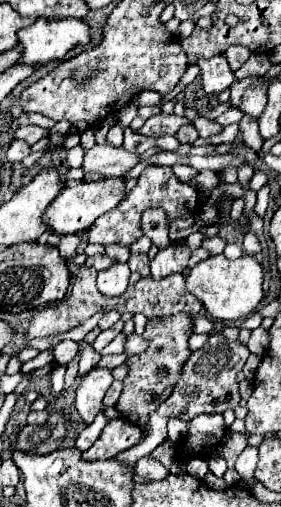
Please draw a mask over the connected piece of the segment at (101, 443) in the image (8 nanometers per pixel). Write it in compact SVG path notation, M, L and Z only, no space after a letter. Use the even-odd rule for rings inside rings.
M113 418L101 432L101 438L89 450L83 452L83 458L89 462L115 458L119 452L139 444L141 438L143 438L143 432L139 426L129 424L121 418Z

